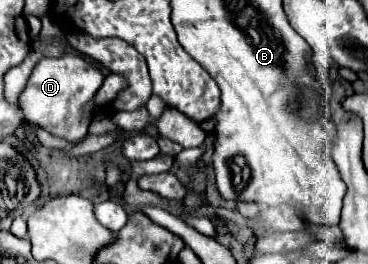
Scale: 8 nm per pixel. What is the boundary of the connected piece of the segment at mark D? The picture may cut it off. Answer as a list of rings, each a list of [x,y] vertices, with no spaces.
[[[65,53],[59,59],[45,57],[35,65],[35,69],[27,81],[27,87],[21,93],[19,107],[25,113],[25,119],[29,123],[43,127],[51,135],[65,139],[69,143],[69,147],[73,147],[75,143],[83,141],[89,133],[91,113],[85,111],[85,107],[93,101],[103,79],[105,77],[103,77],[101,69],[77,53],[75,55]]]

